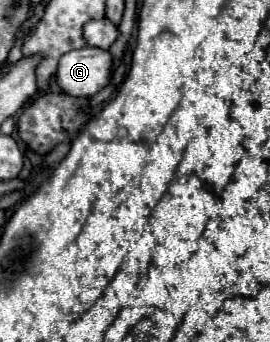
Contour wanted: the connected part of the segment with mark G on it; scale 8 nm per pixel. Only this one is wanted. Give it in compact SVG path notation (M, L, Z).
M81 47L59 59L55 81L63 93L71 97L93 97L109 85L111 55L105 49Z

